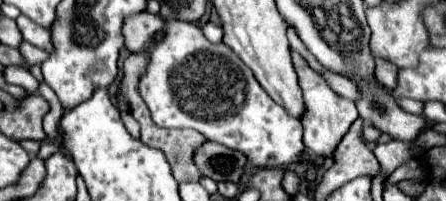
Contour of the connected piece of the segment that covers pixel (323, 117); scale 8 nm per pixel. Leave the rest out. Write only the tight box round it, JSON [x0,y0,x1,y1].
[293,51,359,157]

